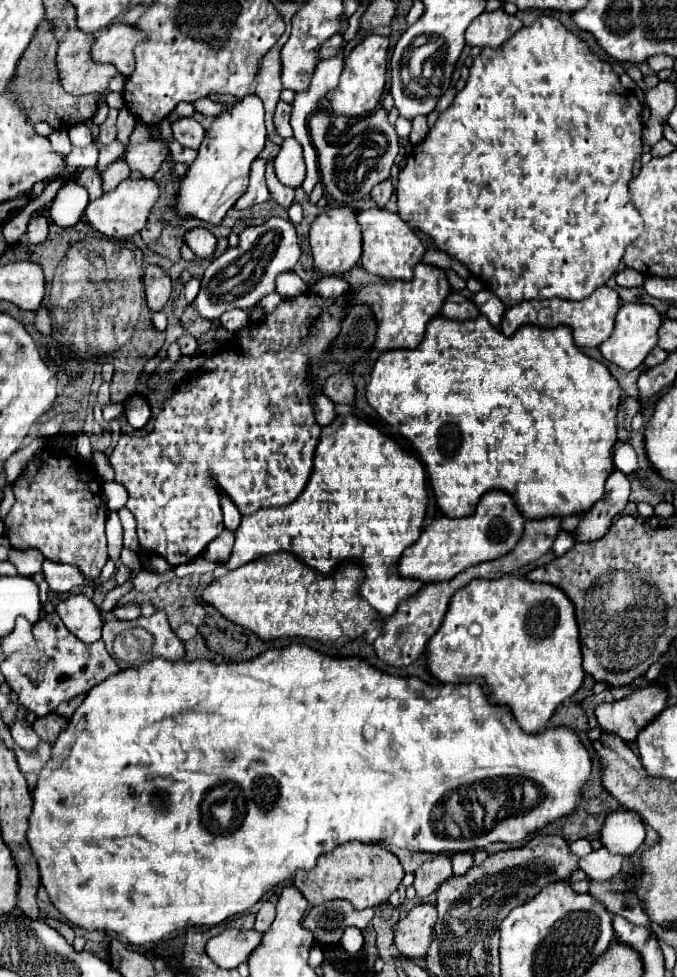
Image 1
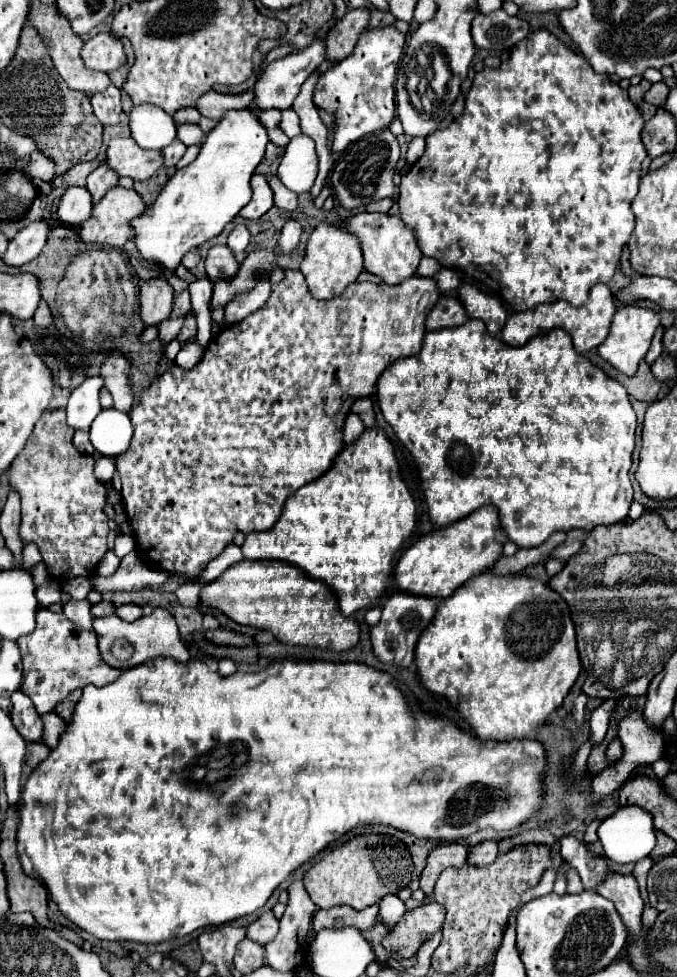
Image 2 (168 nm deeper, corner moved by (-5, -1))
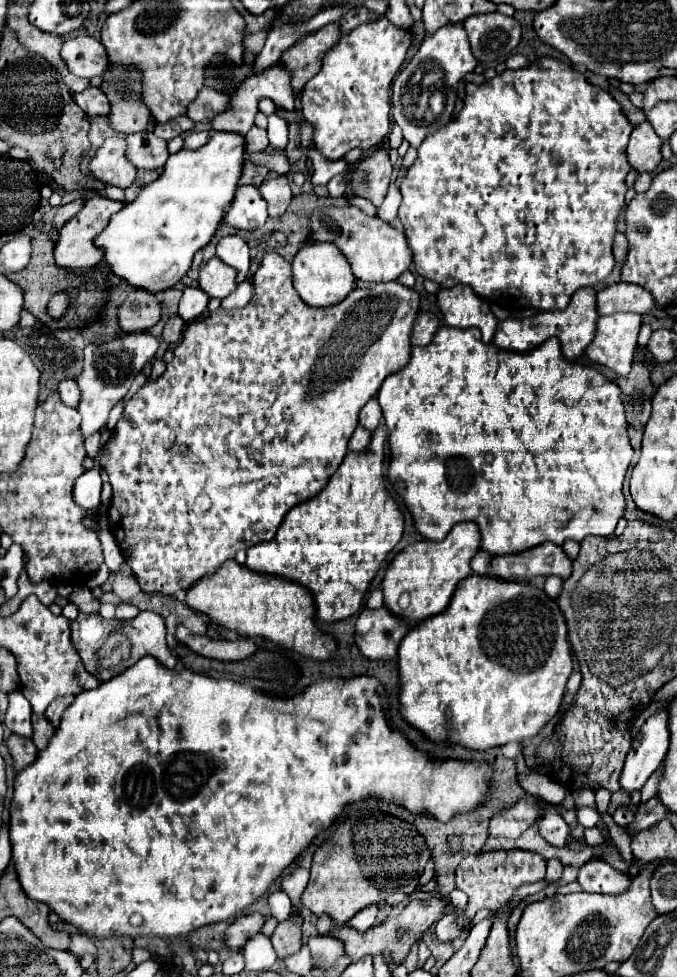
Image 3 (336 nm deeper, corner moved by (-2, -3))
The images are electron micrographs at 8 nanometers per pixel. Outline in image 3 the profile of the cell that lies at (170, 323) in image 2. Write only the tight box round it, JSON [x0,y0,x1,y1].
[76,333,158,437]

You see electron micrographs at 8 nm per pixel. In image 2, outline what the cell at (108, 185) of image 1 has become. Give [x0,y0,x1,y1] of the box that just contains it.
[87,163,119,203]

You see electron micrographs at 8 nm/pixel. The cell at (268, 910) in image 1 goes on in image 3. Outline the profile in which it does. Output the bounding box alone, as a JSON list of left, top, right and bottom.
[222,913,264,949]

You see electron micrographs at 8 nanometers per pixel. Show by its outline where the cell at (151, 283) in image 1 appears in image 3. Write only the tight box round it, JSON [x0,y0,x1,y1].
[118,289,160,333]

